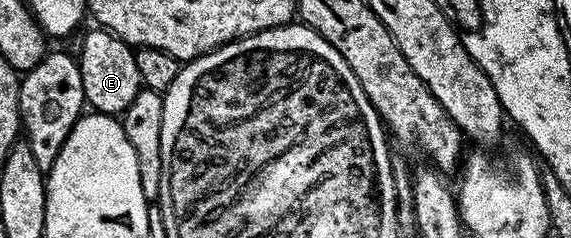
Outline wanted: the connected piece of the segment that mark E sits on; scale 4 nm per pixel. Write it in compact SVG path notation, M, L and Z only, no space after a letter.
M93 30L83 37L82 48L76 51L80 77L84 81L84 97L97 114L118 117L132 105L136 93L143 88L140 69L136 69L135 48L111 31Z

